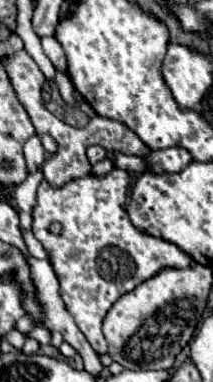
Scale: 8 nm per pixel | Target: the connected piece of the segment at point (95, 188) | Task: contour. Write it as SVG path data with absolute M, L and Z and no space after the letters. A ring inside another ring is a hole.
M112 169L104 177L88 175L84 179L74 179L60 189L42 181L32 209L32 233L48 251L60 281L60 295L96 353L106 353L108 349L100 327L116 299L130 293L142 281L158 275L162 269L186 269L192 261L176 245L144 235L130 223L124 209L128 183L130 177L122 169ZM52 223L62 225L60 235L50 233Z

